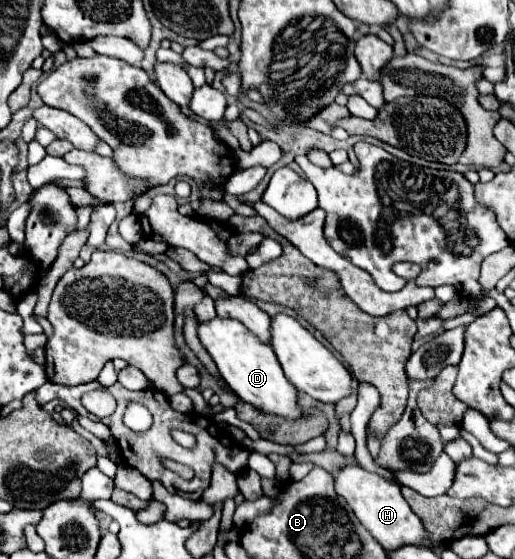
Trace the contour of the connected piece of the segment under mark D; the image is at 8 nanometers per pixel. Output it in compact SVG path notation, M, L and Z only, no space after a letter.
M216 317L208 323L200 323L198 337L206 351L212 355L214 363L218 365L218 371L224 377L224 381L244 403L256 407L266 415L276 415L288 421L302 417L302 409L298 405L298 391L286 379L272 347L258 341L258 337L252 331L248 331L240 321Z

